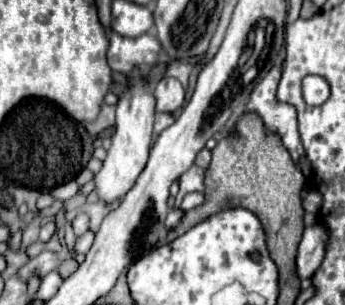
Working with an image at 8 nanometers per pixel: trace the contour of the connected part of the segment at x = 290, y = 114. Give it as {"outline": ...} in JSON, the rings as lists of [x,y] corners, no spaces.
{"outline":[[[283,63],[273,67],[259,81],[255,91],[251,93],[251,99],[245,105],[245,113],[259,115],[263,125],[281,137],[291,159],[295,161],[295,165],[299,165],[299,161],[305,157],[305,151],[301,147],[297,133],[297,111],[288,103],[275,103],[275,87],[279,85],[281,73],[283,73]]]}

